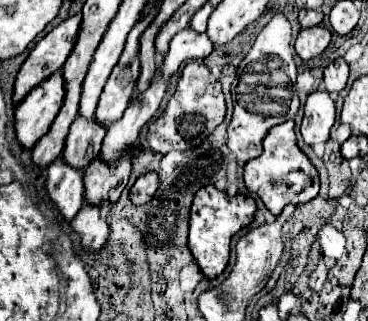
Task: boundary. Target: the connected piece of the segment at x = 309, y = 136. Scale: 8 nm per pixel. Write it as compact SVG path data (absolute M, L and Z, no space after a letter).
M316 90L308 96L304 106L304 120L300 126L306 144L314 146L330 138L330 128L334 126L334 100L326 90Z

